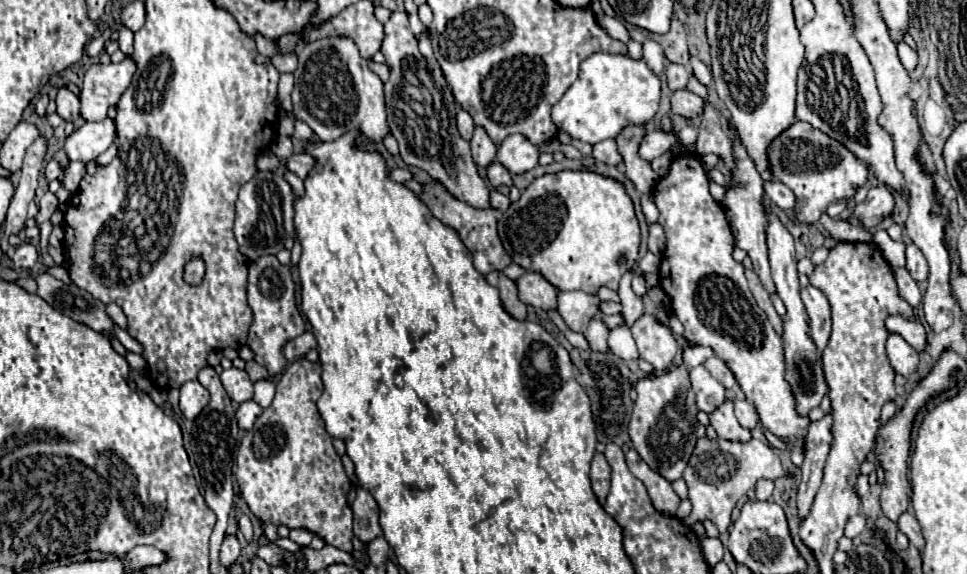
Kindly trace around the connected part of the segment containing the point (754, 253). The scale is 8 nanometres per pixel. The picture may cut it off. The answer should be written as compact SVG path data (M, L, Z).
M735 139L735 159L737 159L737 173L733 175L733 183L725 195L725 213L731 221L731 231L735 235L735 245L739 249L745 249L753 261L753 271L757 273L759 281L763 283L765 291L769 295L775 295L775 285L771 279L771 271L769 271L769 261L767 261L767 245L765 245L765 213L763 213L763 179L759 177L753 161L747 157L747 151L743 149L743 145Z

